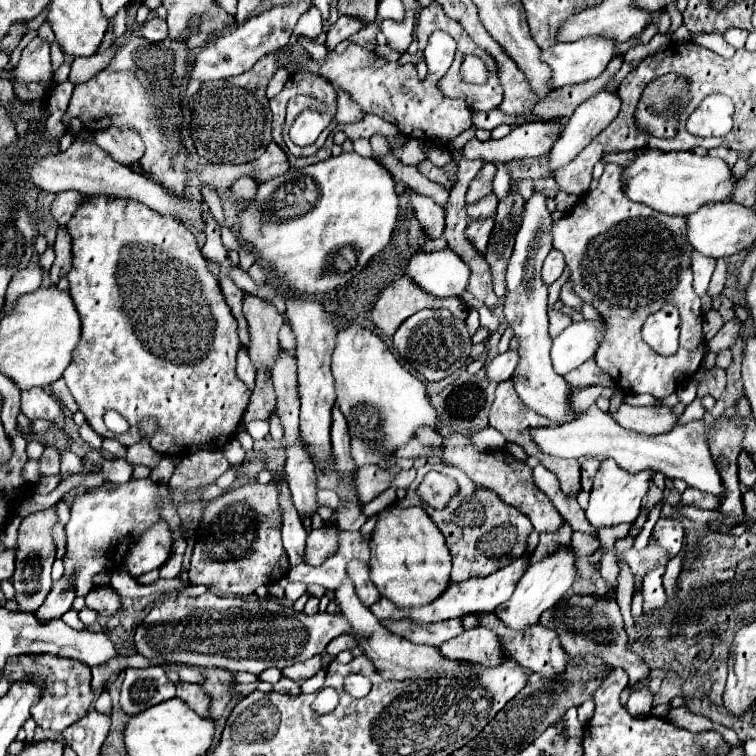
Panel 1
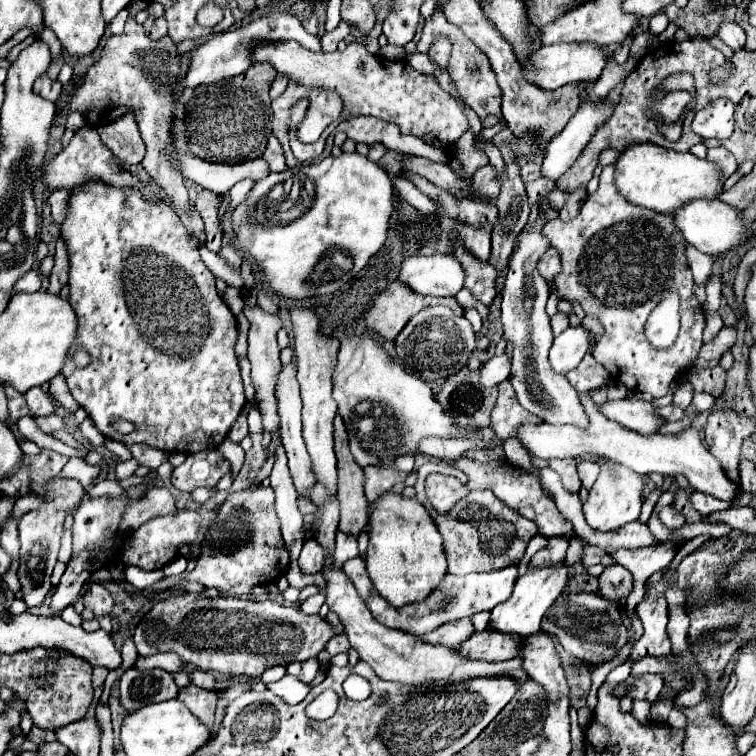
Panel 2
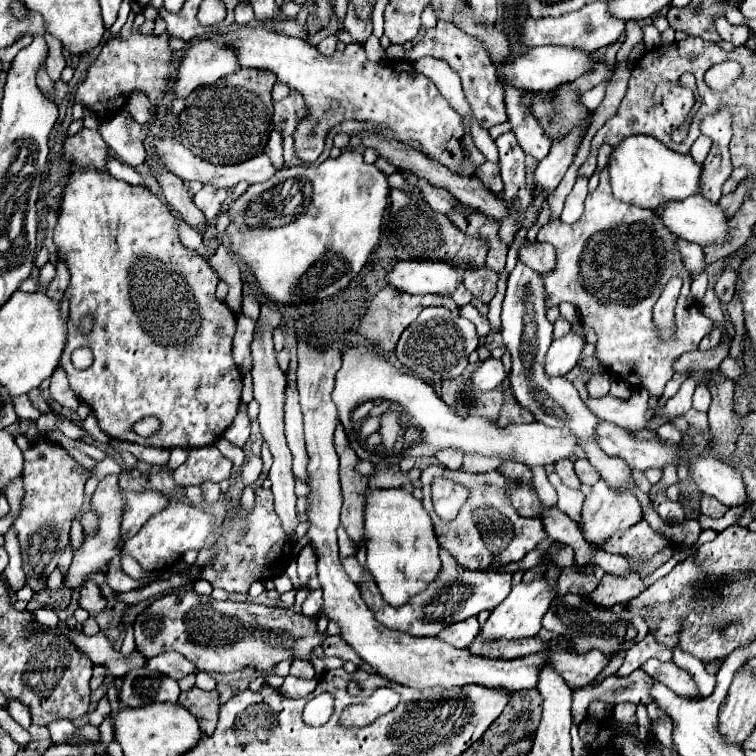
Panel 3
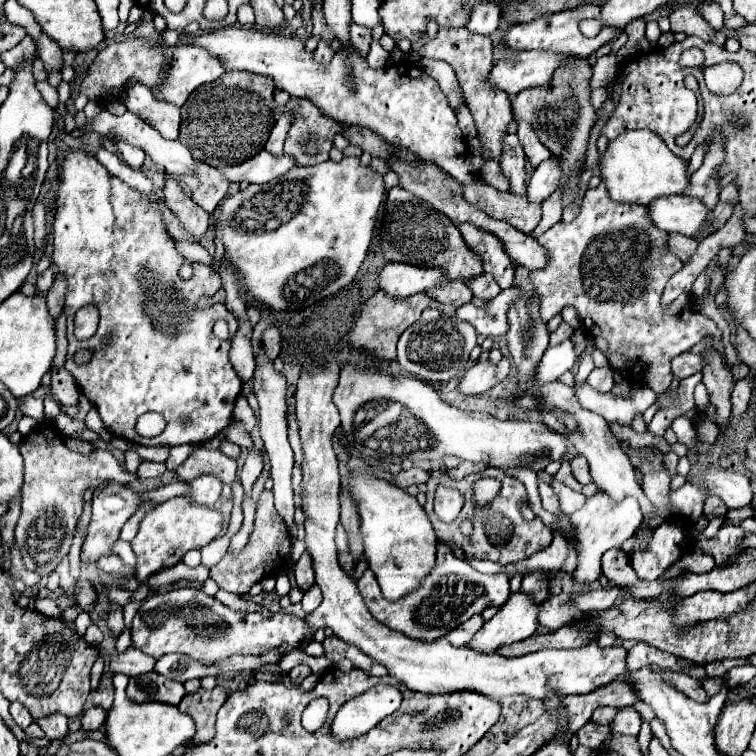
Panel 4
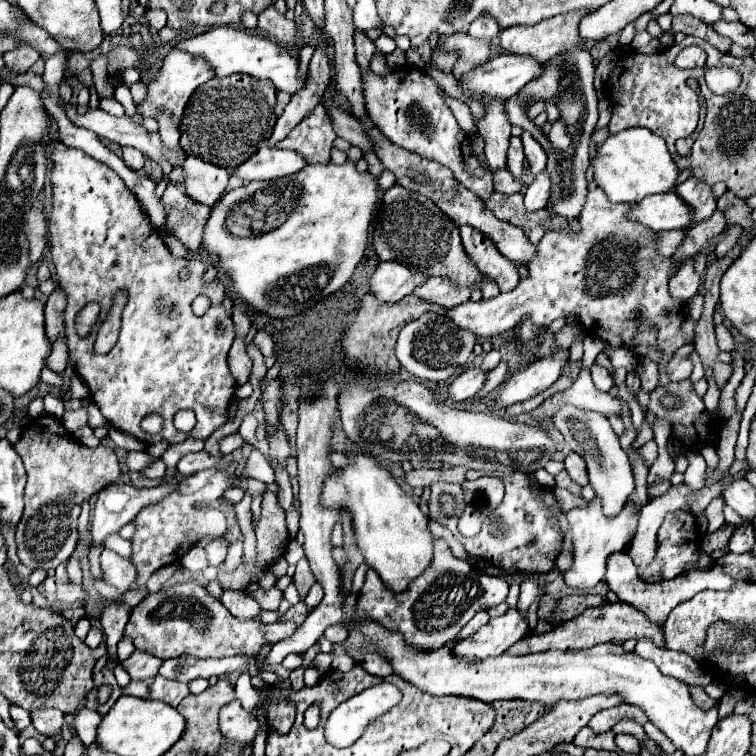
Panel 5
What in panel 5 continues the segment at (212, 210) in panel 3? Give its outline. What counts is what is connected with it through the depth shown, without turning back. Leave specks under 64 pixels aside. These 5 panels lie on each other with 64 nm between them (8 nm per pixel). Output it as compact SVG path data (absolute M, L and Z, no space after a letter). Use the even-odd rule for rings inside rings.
M188 156L184 162L184 188L190 198L212 206L220 200L228 186L228 170L202 162L200 158Z

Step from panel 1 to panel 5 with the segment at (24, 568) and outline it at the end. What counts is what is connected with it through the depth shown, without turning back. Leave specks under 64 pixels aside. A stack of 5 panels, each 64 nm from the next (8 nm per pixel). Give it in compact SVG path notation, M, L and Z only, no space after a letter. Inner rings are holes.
M54 416L30 420L22 430L20 440L14 444L14 450L22 456L28 474L24 492L26 508L16 528L18 558L22 564L34 570L54 570L58 564L66 562L76 548L76 524L82 502L104 490L120 476L118 458L112 448L88 448L80 444L64 428L62 420Z

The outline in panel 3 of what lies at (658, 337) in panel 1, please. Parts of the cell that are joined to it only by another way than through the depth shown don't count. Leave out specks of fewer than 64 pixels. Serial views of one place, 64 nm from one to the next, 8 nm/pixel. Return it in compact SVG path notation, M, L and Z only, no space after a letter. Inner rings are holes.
M680 278L668 280L662 296L658 298L658 302L654 306L654 322L664 332L670 332L670 328L674 326L672 324L672 320L674 320L674 306L676 306L676 300L678 300L678 294L680 294L680 288L682 288L682 282L684 280L680 280Z

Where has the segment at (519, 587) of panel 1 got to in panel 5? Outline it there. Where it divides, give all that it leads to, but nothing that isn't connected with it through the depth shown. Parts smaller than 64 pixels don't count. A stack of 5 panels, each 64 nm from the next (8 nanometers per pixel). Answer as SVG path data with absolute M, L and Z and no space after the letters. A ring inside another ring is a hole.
M510 608L504 616L492 618L472 636L454 642L454 652L460 658L484 660L488 656L504 654L514 642L528 634L528 624L516 608Z

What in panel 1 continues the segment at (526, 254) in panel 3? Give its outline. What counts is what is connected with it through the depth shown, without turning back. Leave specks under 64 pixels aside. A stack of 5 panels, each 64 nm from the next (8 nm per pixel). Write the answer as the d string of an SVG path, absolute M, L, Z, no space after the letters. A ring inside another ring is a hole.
M552 248L550 254L544 260L544 266L542 266L542 280L544 280L544 284L550 286L552 282L556 282L560 278L562 270L564 270L564 256L560 256L560 252Z

